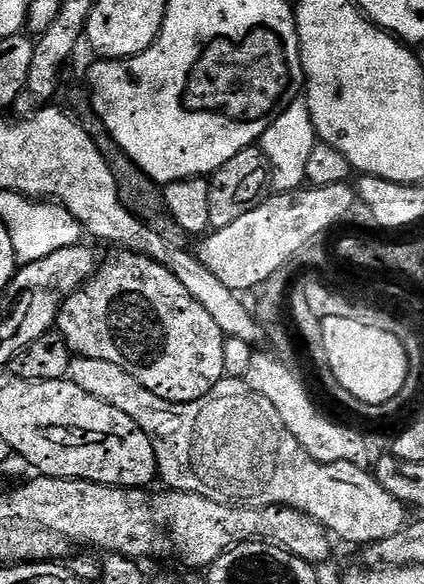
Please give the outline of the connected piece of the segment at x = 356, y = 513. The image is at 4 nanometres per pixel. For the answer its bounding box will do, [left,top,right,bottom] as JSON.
[68,357,408,548]

